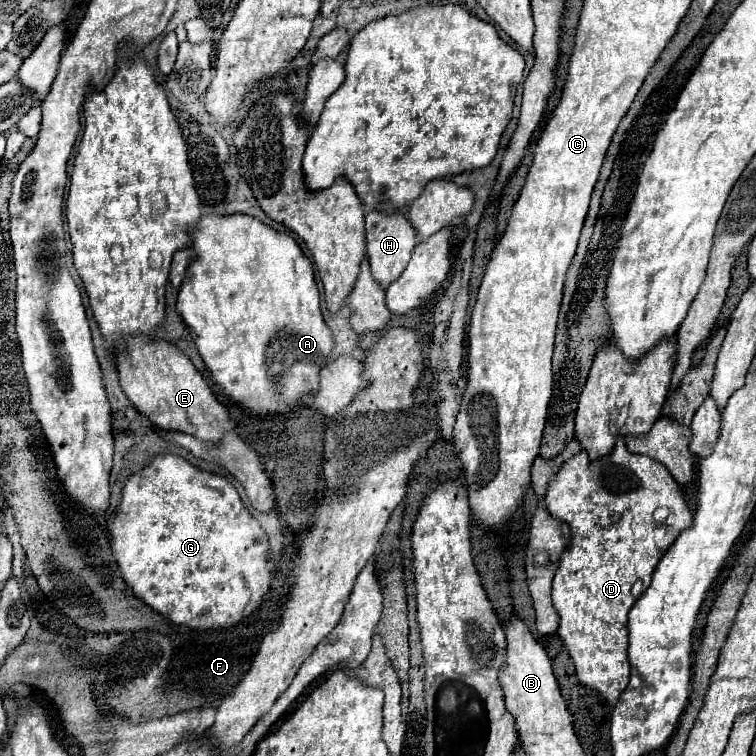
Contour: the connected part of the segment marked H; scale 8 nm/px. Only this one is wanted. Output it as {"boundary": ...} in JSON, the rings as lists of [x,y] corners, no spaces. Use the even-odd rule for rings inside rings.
{"boundary":[[[370,211],[366,215],[366,243],[368,243],[368,263],[374,273],[374,279],[378,281],[378,285],[382,285],[382,289],[386,289],[394,279],[402,275],[418,241],[416,231],[406,217],[400,217],[398,213]]]}

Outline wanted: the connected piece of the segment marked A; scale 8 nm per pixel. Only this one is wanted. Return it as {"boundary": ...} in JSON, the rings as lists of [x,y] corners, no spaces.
{"boundary":[[[208,213],[204,215],[198,225],[192,229],[190,233],[192,239],[192,249],[198,253],[198,259],[192,261],[190,265],[190,271],[186,273],[186,279],[180,287],[180,293],[178,293],[178,303],[176,303],[176,309],[178,313],[182,315],[186,327],[190,329],[190,335],[192,335],[192,341],[196,343],[196,349],[206,365],[206,369],[210,371],[212,375],[212,381],[214,385],[230,399],[234,401],[238,407],[244,407],[248,415],[252,417],[280,417],[284,413],[288,413],[290,409],[294,409],[296,405],[302,405],[302,397],[310,395],[310,393],[316,393],[318,391],[318,373],[322,369],[322,365],[328,361],[328,355],[332,353],[334,349],[334,337],[332,337],[332,331],[328,329],[328,325],[324,323],[322,319],[322,311],[320,311],[320,293],[318,293],[318,287],[316,287],[316,281],[312,285],[312,263],[310,259],[302,253],[302,249],[298,247],[298,243],[286,235],[286,233],[278,233],[274,231],[272,227],[264,225],[260,219],[254,219],[254,217],[248,217],[248,215],[216,215],[216,213]]]}

